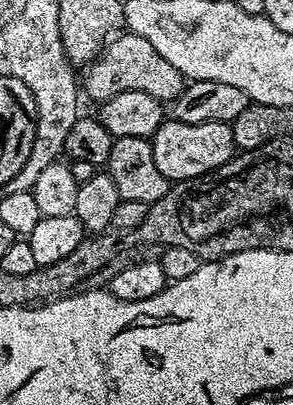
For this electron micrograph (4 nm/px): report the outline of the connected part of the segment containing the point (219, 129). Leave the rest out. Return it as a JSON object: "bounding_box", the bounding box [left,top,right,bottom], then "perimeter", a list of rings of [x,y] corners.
{"bounding_box":[152,120,236,183],"perimeter":[[[163,120],[156,128],[152,144],[152,157],[156,168],[164,172],[171,183],[183,182],[189,178],[199,178],[211,174],[229,162],[236,153],[234,144],[234,127],[228,122],[205,122],[204,124],[184,124],[173,120]]]}

